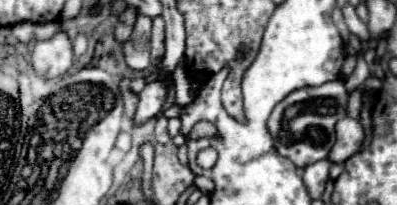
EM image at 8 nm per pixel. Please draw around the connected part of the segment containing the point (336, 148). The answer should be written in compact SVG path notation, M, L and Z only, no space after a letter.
M341 119L337 123L337 143L333 145L329 159L333 163L343 163L347 161L351 155L355 155L365 141L365 129L361 125L361 121L357 119Z

